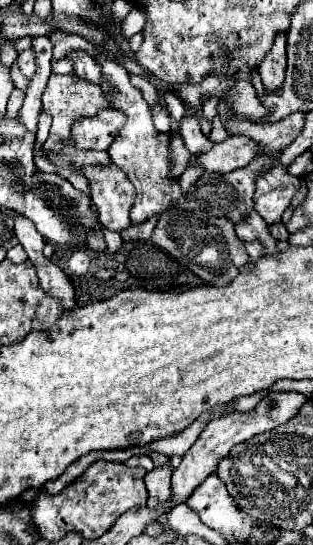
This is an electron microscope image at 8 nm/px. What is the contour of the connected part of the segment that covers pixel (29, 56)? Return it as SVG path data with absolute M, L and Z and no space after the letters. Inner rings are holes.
M23 51L23 53L19 53L19 59L17 59L17 65L19 65L19 69L21 69L21 73L29 79L31 77L31 73L35 71L35 57L33 57L33 51Z

